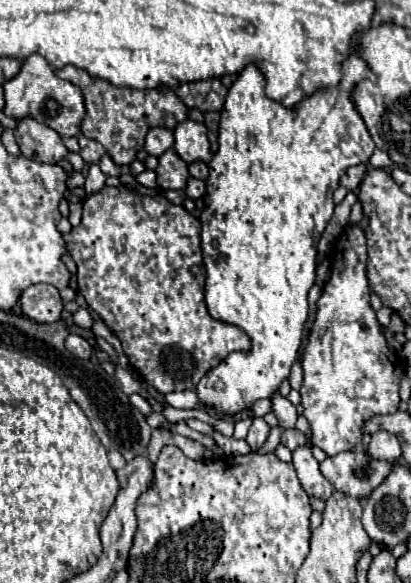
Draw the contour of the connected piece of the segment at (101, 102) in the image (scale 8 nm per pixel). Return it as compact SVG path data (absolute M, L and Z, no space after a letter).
M64 66L56 70L56 74L72 84L76 84L84 94L86 116L82 120L82 134L88 138L98 140L110 154L116 164L130 164L136 158L136 152L142 150L146 132L154 126L164 126L174 130L180 122L188 120L188 108L178 98L178 112L176 112L176 94L168 86L160 86L158 90L134 90L134 88L118 88L106 80L92 78L88 72L76 66Z

